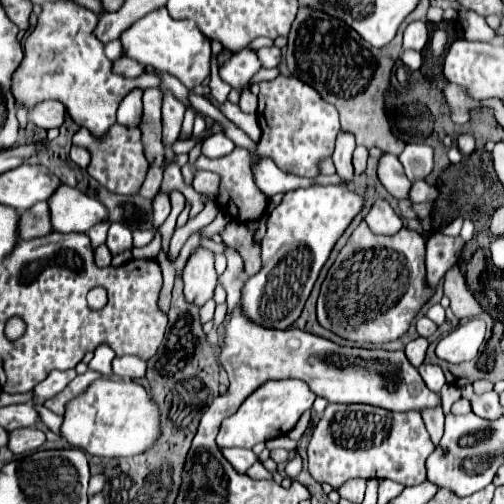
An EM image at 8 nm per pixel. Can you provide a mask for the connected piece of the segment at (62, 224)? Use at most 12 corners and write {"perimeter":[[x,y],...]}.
{"perimeter":[[57,187],[47,199],[51,227],[85,233],[103,207],[83,191]]}

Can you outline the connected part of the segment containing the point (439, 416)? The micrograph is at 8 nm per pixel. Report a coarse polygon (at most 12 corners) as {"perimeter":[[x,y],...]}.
{"perimeter":[[421,409],[431,441],[439,445],[443,435],[443,409]]}

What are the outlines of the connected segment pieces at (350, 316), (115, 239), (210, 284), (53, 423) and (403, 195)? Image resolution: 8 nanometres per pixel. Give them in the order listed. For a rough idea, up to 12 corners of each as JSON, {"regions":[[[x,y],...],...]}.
{"regions":[[[365,221],[331,265],[319,323],[399,339],[433,291],[425,239]],[[111,223],[107,247],[113,255],[131,249],[133,237],[123,223]],[[199,247],[183,269],[185,301],[203,307],[217,287],[213,253]],[[33,405],[39,413],[39,421],[53,433],[59,433],[59,415]],[[395,155],[379,159],[379,181],[395,199],[409,199],[411,181]]]}

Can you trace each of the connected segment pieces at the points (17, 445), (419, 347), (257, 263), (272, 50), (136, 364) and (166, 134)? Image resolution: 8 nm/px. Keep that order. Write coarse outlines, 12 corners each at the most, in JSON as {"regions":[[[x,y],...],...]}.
{"regions":[[[35,427],[13,429],[7,449],[15,455],[35,451],[45,435]],[[427,339],[407,343],[405,355],[415,367],[423,363]],[[229,221],[225,245],[243,257],[249,277],[261,269],[261,243],[245,223]],[[277,47],[257,51],[261,67],[277,67],[281,51]],[[115,357],[113,373],[123,379],[145,377],[147,363],[139,357]],[[165,91],[161,108],[165,161],[173,159],[185,103]]]}

